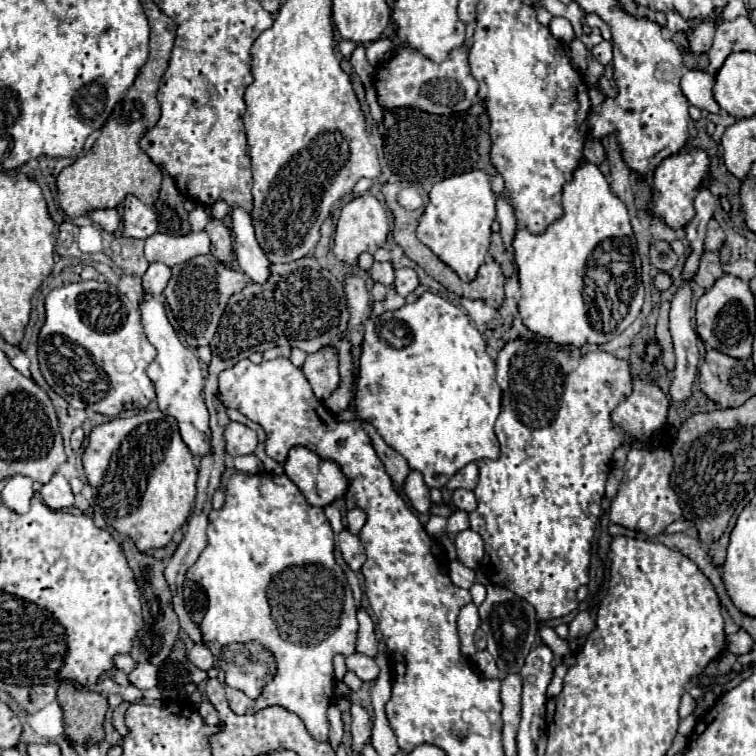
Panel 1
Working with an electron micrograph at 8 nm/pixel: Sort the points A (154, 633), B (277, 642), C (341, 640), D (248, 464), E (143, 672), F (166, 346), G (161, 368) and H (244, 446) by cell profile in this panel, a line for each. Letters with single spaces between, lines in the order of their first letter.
A
B C
D
E
F G
H

